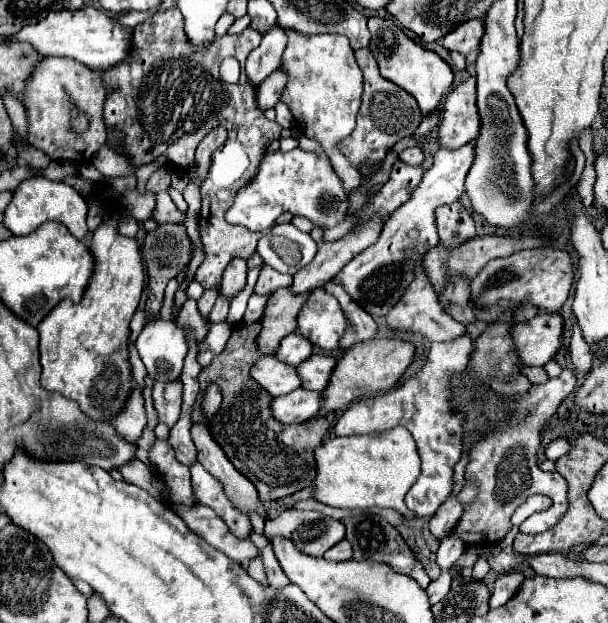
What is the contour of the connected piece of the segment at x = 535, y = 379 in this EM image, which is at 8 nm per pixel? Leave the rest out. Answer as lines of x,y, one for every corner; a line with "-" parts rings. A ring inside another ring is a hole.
524,365
524,369
520,369
520,373
522,373
532,385
540,385
540,383
546,383
546,381
548,381
548,375
546,375
546,371
544,371
542,367
526,367
526,365

